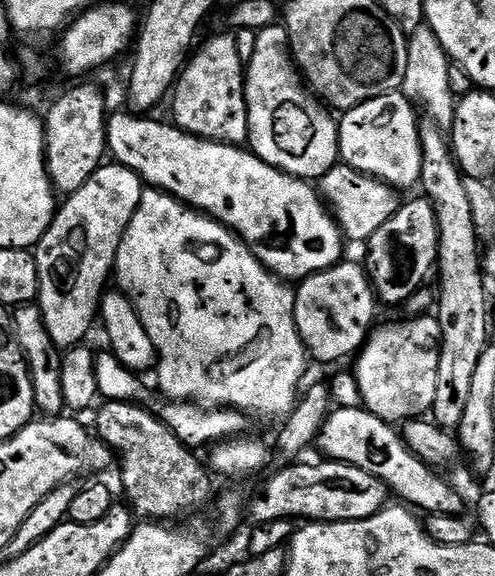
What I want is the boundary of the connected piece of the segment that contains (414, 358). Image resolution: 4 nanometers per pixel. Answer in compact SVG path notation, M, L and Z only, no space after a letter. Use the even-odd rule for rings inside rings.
M417 314L402 324L374 327L356 353L355 375L361 402L371 414L386 422L424 417L435 402L435 378L439 375L441 327L436 315Z

